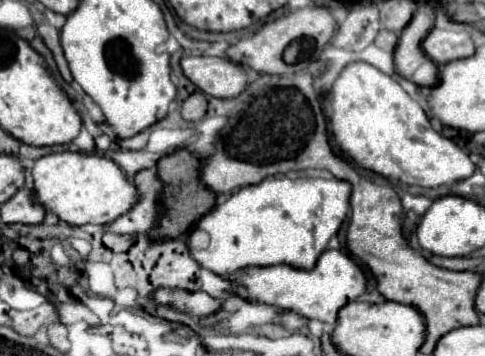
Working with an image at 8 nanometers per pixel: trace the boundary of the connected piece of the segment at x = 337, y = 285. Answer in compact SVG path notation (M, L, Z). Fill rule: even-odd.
M324 250L312 270L302 270L288 264L268 268L246 268L244 276L240 280L232 280L232 284L244 286L250 298L254 300L276 304L280 308L288 308L292 312L304 314L306 318L314 318L326 324L336 324L338 310L344 304L360 298L366 290L368 280L362 268L354 262L354 258L348 256L348 252Z

